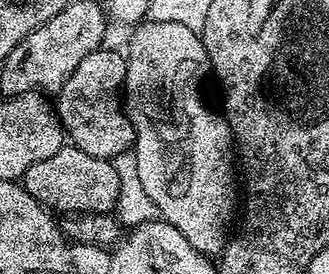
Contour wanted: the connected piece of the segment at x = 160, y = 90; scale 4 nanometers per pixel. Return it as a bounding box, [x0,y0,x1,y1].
[122,20,238,255]

